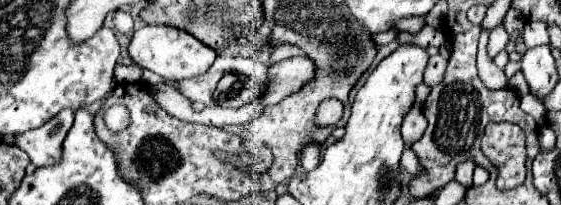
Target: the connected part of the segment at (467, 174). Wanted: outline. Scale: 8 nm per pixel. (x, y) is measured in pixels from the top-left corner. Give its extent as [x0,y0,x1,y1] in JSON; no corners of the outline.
[455,160,476,188]

